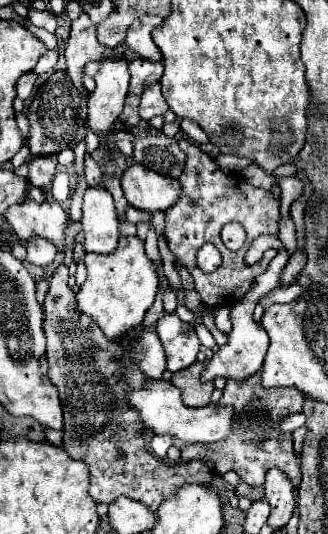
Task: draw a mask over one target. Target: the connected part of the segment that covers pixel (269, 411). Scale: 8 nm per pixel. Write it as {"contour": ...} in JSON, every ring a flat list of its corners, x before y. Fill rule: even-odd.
{"contour":[[259,374,243,382,227,380,219,404,233,408,235,432,231,432,227,440,219,440,213,444,185,444,181,448,181,458,185,462,203,460,211,464,217,470,217,474,233,470,249,486,263,486,265,474,271,468,279,468,297,488,301,484,301,464,297,454,293,452,293,434,283,436,279,432,279,420,283,420,285,414,289,414,291,410,301,412,303,400,305,400,303,392,295,392,293,388,269,388,269,390,263,388]]}

